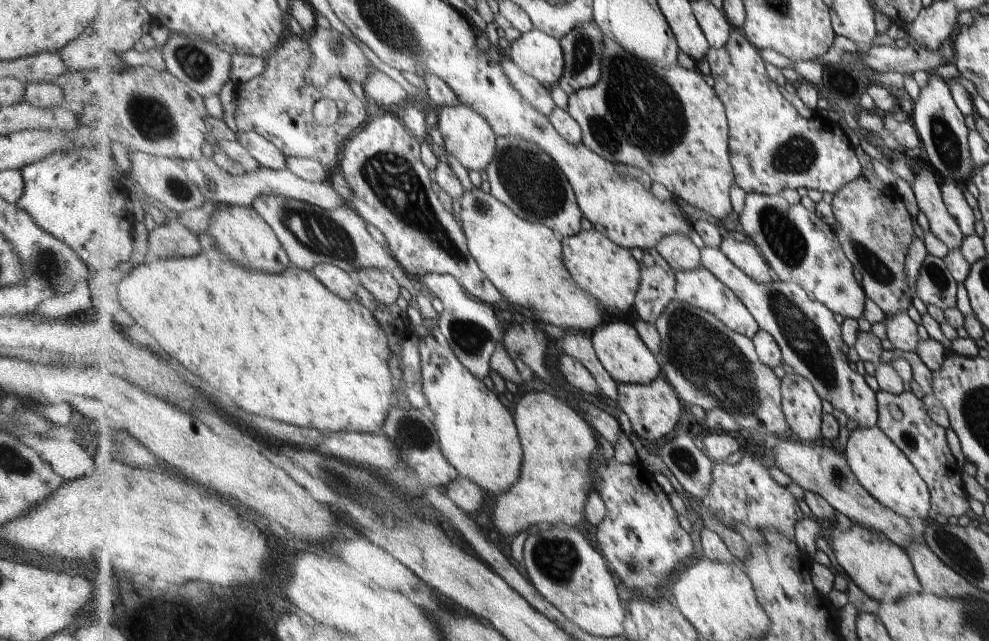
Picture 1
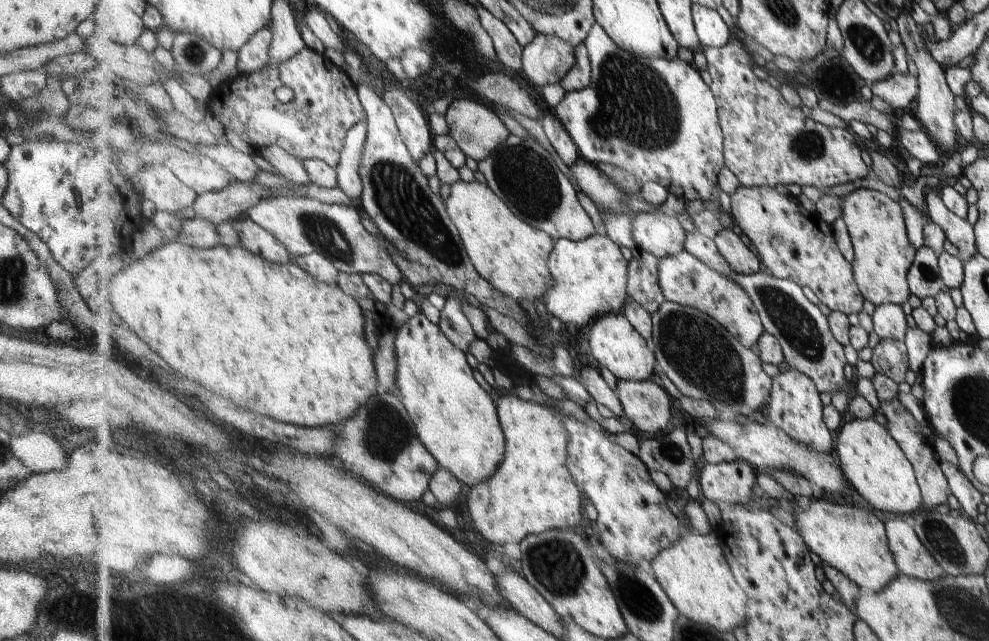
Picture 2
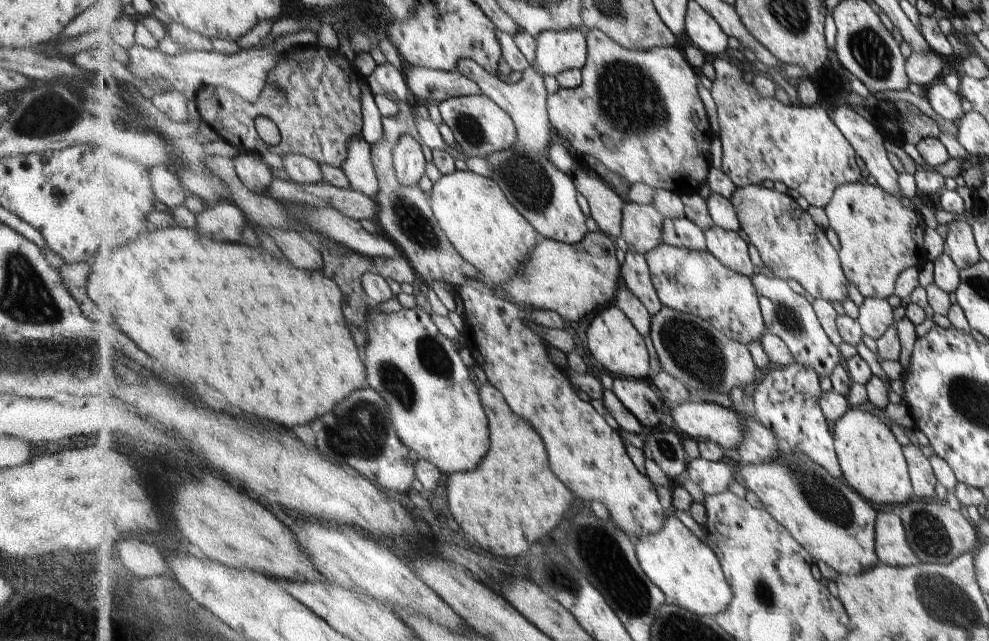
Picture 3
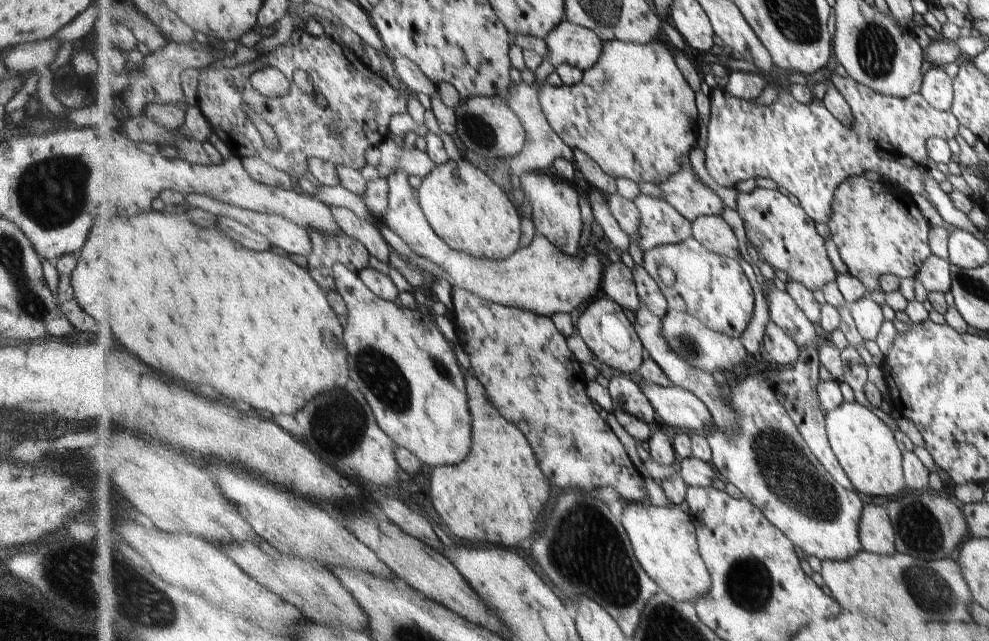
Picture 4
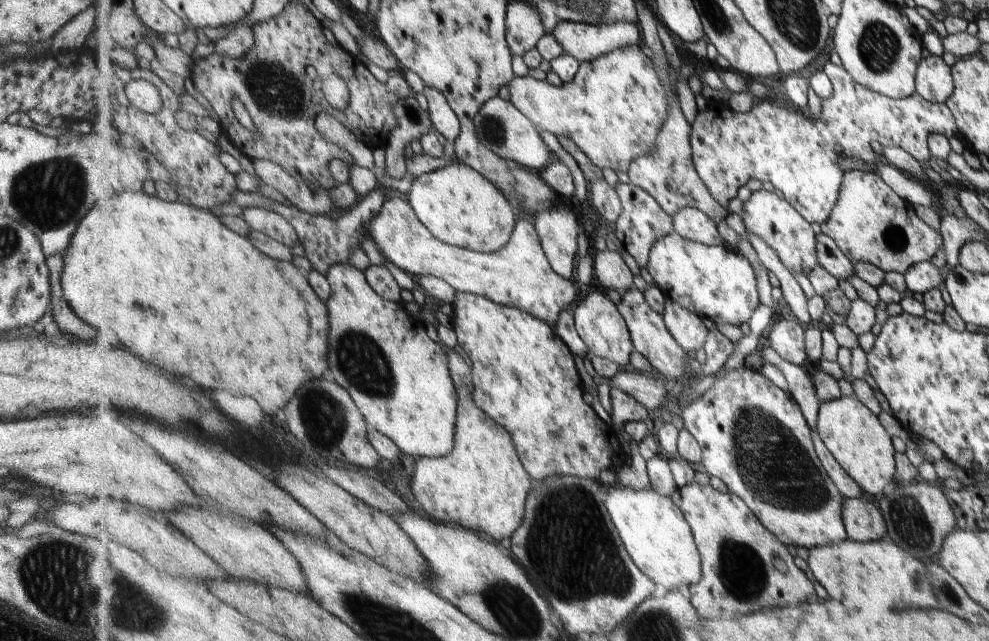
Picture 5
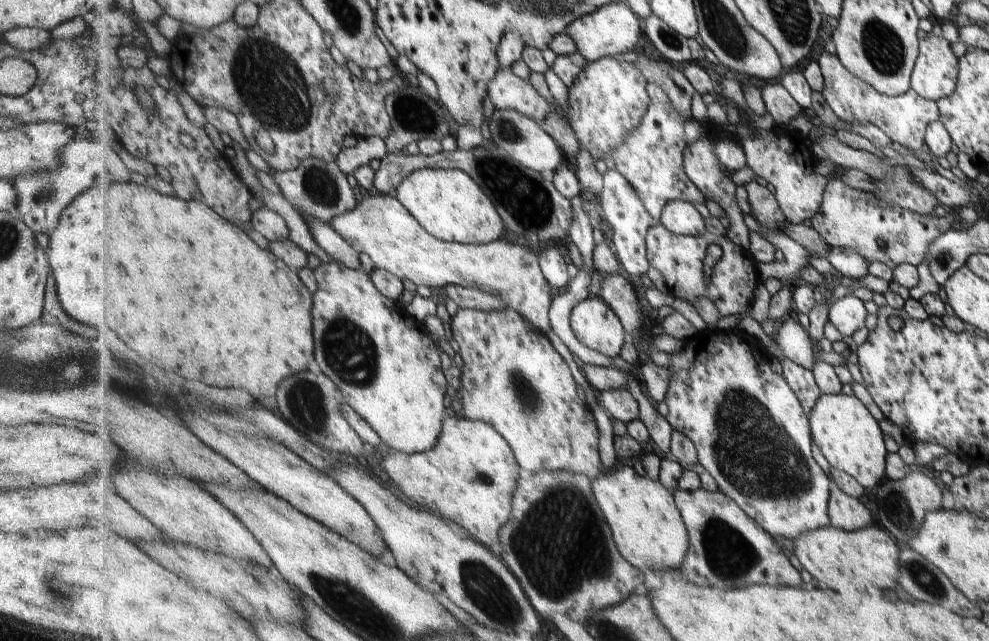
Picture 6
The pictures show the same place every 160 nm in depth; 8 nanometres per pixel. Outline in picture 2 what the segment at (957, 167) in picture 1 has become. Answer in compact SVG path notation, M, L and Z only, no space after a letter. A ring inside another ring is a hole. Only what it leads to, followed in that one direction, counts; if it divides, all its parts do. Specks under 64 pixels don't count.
M902 12L900 17L896 19L898 24L901 41L910 58L914 60L914 64L918 69L918 95L916 98L916 116L915 119L921 128L925 128L936 142L941 151L956 151L957 134L953 115L956 111L954 96L949 90L944 79L944 68L929 54L926 49L926 40L921 38L919 34L919 26L913 20L908 12Z

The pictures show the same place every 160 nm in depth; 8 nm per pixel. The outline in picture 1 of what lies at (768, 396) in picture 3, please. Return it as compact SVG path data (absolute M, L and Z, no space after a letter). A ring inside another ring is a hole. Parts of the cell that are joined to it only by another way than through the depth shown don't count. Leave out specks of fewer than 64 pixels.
M793 373L782 379L783 410L798 440L822 438L823 400L813 383Z

